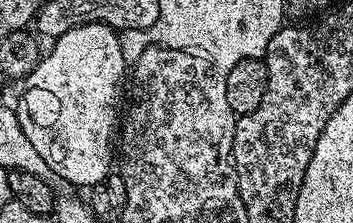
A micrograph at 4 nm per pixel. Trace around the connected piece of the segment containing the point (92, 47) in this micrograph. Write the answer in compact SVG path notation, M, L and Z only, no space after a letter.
M86 23L80 27L69 29L69 33L65 33L60 39L54 40L50 44L51 52L44 54L40 58L37 69L33 69L33 73L29 73L26 77L25 83L27 87L23 91L23 96L17 102L17 114L19 117L19 124L25 133L25 137L29 137L30 143L33 144L33 149L37 149L37 153L41 153L41 157L45 160L45 165L49 165L52 176L64 179L67 183L72 183L75 187L83 187L82 189L90 189L93 185L104 182L108 177L107 174L112 174L113 159L111 163L111 138L116 138L117 124L121 119L121 107L119 111L119 98L124 98L125 87L123 91L123 78L128 78L129 65L125 61L125 57L121 53L121 41L119 40L119 31L113 27L106 27L103 23Z

